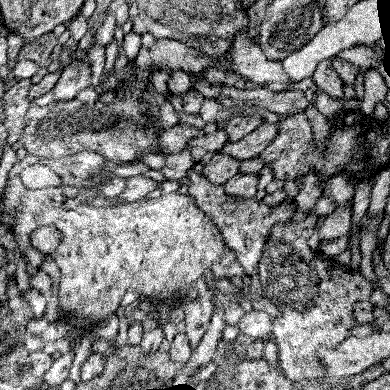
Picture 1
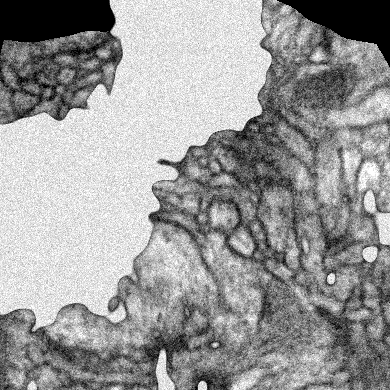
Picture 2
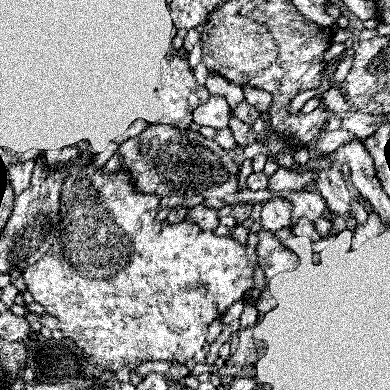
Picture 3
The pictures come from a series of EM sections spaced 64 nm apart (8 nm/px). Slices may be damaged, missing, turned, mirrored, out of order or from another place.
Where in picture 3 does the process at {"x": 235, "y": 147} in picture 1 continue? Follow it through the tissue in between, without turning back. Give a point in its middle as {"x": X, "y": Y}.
{"x": 166, "y": 161}

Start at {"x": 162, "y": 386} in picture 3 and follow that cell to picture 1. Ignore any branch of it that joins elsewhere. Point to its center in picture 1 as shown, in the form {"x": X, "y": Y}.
{"x": 60, "y": 369}

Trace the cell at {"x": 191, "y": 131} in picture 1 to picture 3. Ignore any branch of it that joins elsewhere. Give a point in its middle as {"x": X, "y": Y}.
{"x": 257, "y": 181}

